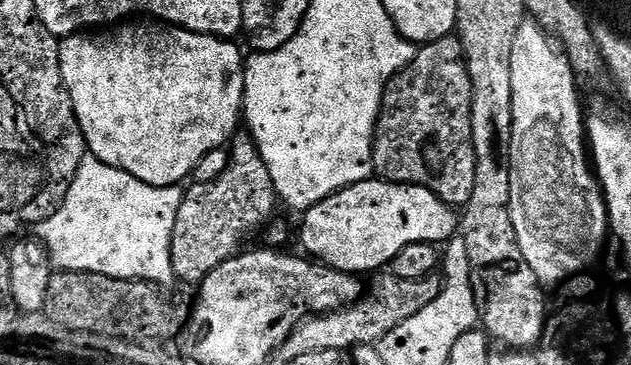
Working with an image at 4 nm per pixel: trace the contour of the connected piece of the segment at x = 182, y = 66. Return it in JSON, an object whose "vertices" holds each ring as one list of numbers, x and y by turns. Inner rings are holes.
{"vertices":[[135,23,120,24,114,31,62,38,61,75,72,96,90,156,153,187,179,185,192,176,205,155,224,148,240,132,245,53,235,46,234,40,194,33,178,25,131,24]]}

